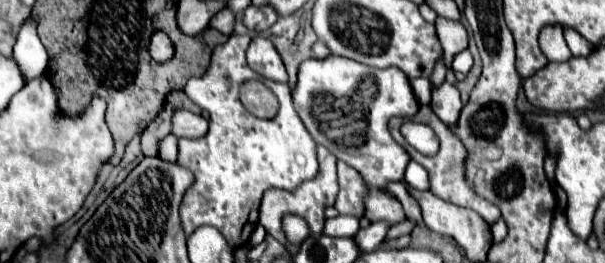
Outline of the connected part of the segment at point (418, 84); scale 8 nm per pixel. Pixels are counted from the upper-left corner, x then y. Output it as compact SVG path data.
M418 77L410 81L413 92L421 105L428 105L431 102L431 83L429 78Z

